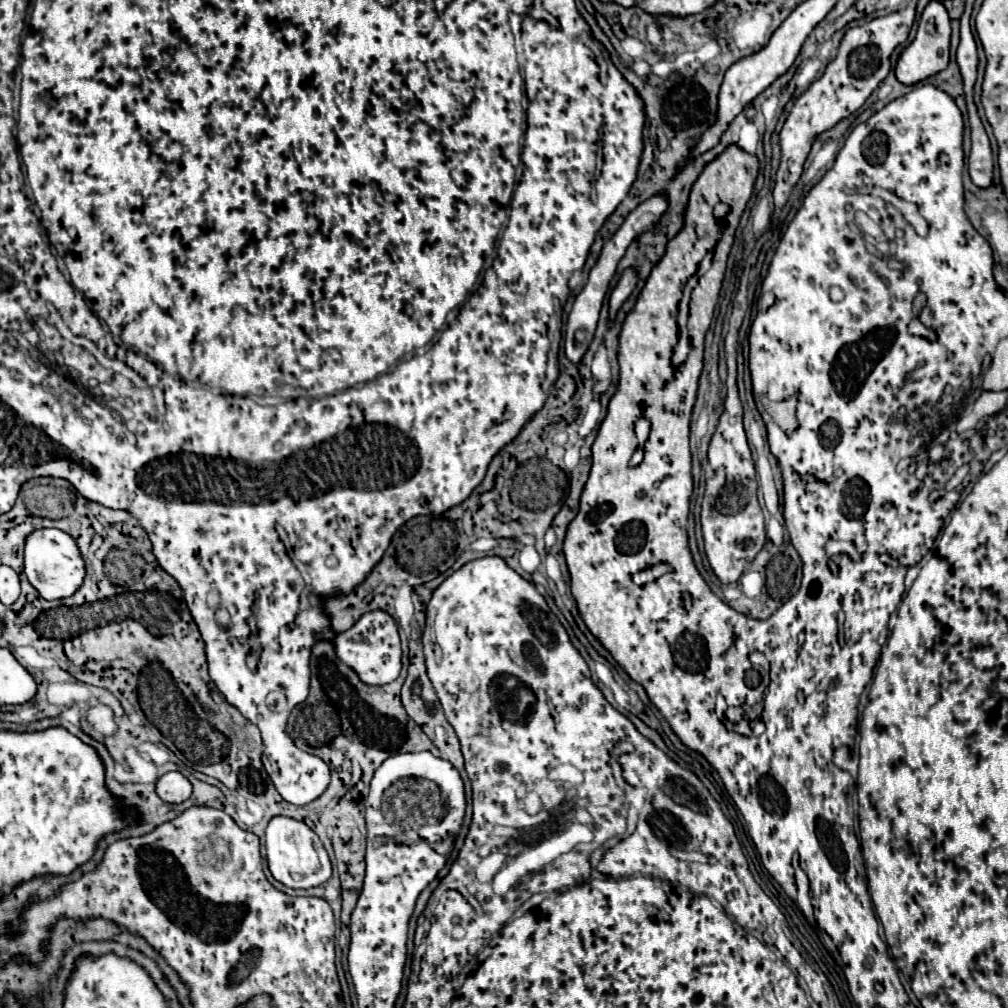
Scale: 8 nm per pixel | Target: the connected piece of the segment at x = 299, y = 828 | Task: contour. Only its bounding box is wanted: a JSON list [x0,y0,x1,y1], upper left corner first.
[266,816,332,888]

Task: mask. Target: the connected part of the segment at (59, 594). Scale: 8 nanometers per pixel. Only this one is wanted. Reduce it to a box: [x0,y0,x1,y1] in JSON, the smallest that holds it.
[24,528,86,600]

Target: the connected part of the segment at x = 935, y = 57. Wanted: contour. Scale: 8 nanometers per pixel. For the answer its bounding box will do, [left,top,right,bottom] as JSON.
[896,2,950,86]

